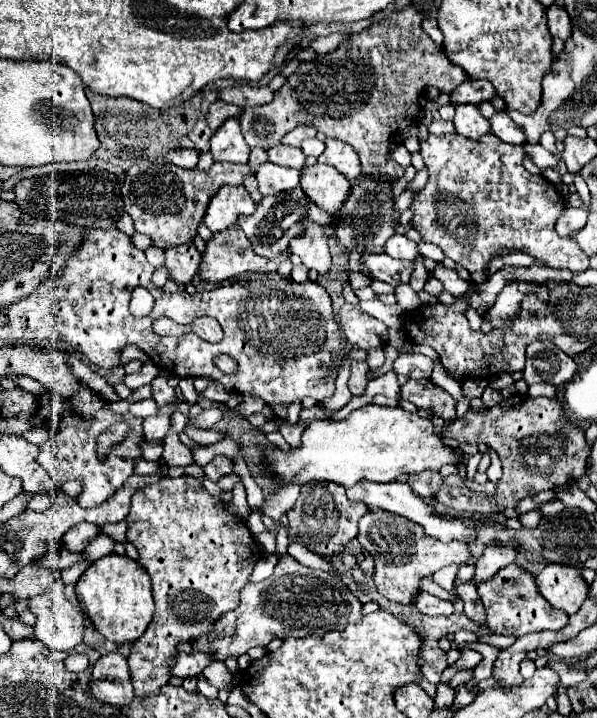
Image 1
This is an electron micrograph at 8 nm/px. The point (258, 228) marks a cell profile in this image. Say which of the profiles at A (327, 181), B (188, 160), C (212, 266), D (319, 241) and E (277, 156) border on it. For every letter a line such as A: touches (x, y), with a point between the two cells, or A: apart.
A: touches (315, 203)
B: apart
C: touches (250, 243)
D: touches (303, 230)
E: apart

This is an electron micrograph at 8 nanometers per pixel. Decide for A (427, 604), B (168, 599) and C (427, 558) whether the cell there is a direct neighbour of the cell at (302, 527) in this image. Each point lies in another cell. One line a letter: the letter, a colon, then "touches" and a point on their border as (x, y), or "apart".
A: apart
B: apart
C: touches (358, 524)

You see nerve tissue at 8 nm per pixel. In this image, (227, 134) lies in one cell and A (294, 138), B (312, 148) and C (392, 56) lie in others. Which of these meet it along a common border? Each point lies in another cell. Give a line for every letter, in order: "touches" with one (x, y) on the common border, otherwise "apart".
A: apart
B: apart
C: touches (243, 134)

